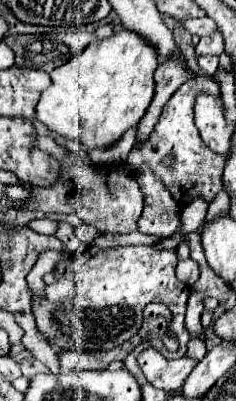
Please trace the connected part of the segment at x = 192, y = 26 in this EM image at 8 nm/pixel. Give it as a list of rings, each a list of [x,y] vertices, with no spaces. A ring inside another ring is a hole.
[[[204,16],[204,18],[188,18],[185,20],[176,18],[176,20],[184,28],[188,28],[190,34],[198,34],[198,36],[208,36],[208,34],[212,34],[212,32],[218,30],[216,28],[216,22],[212,18],[208,18],[208,16]]]

